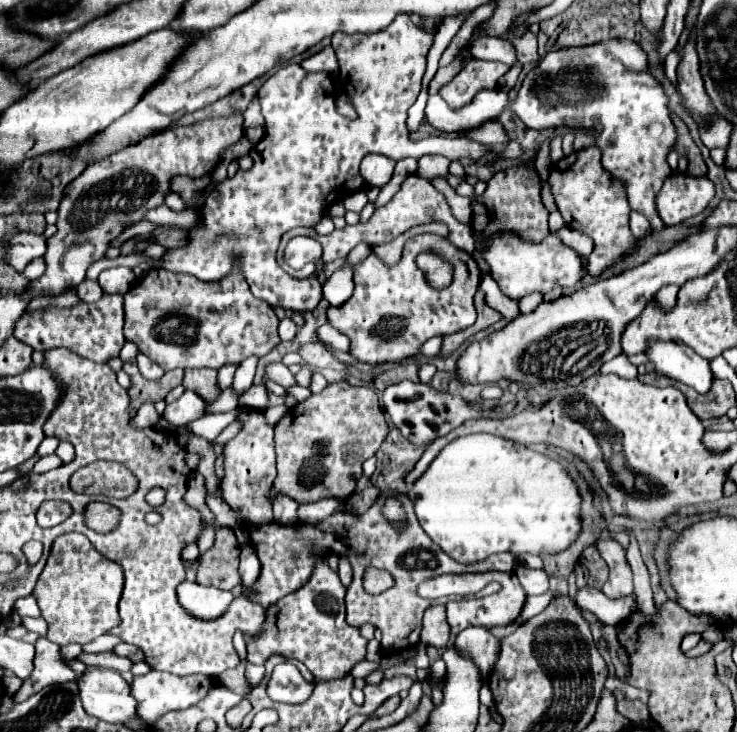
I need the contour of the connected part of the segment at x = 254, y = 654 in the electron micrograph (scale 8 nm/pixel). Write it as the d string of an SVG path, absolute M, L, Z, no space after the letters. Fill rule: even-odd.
M318 550L314 554L310 580L300 590L288 594L284 600L278 600L276 606L266 610L266 620L258 638L244 636L248 644L248 662L264 664L270 654L282 654L286 658L300 660L318 680L344 678L350 674L350 670L364 660L366 640L344 620L344 594L346 588L338 574L328 566L326 550Z

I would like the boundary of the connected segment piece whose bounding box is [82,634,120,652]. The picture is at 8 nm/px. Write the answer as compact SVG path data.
M108 634L108 636L102 636L102 638L96 638L96 640L88 642L82 648L84 648L84 652L110 652L116 642L120 642L120 640L116 640L114 636Z

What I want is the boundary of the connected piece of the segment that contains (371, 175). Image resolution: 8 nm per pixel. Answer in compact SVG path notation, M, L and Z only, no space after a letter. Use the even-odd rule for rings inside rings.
M368 154L364 160L362 160L362 166L360 166L360 172L362 172L362 178L366 180L368 186L378 186L382 188L390 178L392 178L392 170L394 170L394 160L382 156L382 154Z

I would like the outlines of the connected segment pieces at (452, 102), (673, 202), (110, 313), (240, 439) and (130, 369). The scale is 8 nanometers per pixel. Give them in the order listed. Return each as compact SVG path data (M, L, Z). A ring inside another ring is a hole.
M472 58L454 76L452 82L442 86L440 94L452 110L460 110L462 106L468 106L480 90L498 88L500 76L504 76L508 70L510 70L510 66L506 66L502 62L486 62L486 60Z
M672 174L656 196L658 214L666 226L674 226L700 214L712 196L714 184L706 176L694 178L688 174Z
M104 294L98 302L92 304L82 302L72 308L44 308L36 312L24 312L16 322L14 336L20 342L32 346L34 350L62 346L94 362L106 362L108 358L118 356L120 348L124 346L126 338L122 334L122 322L124 322L122 296Z
M242 408L238 414L238 422L242 424L240 432L224 444L224 476L222 488L224 496L228 496L228 506L242 518L246 524L262 524L272 522L272 504L268 502L268 490L276 476L276 454L274 454L274 426L266 422L262 410Z
M128 360L124 362L122 370L130 376L130 408L132 410L138 410L142 404L156 404L160 400L164 400L164 396L182 382L182 376L184 376L184 370L170 370L166 372L160 380L152 382L152 380L146 380L138 366L136 366L136 360Z

